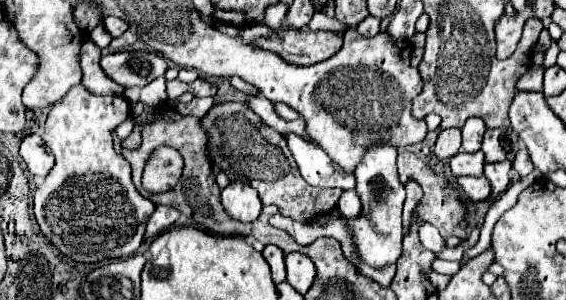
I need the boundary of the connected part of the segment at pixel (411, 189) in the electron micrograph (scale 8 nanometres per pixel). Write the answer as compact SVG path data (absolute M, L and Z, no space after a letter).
M409 179L405 183L405 191L407 191L407 199L405 199L405 207L403 207L403 227L409 229L411 211L419 205L419 201L423 197L423 191L421 191L421 187L419 187L419 183L415 179Z

